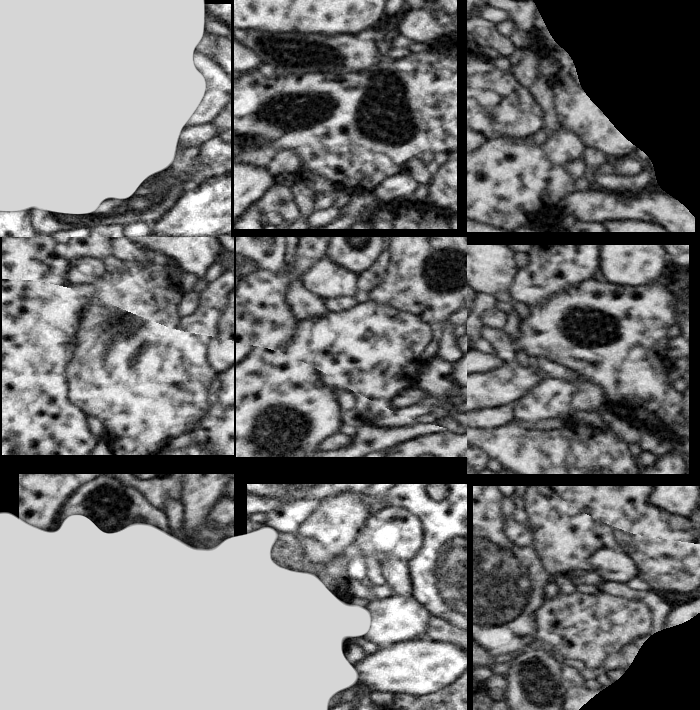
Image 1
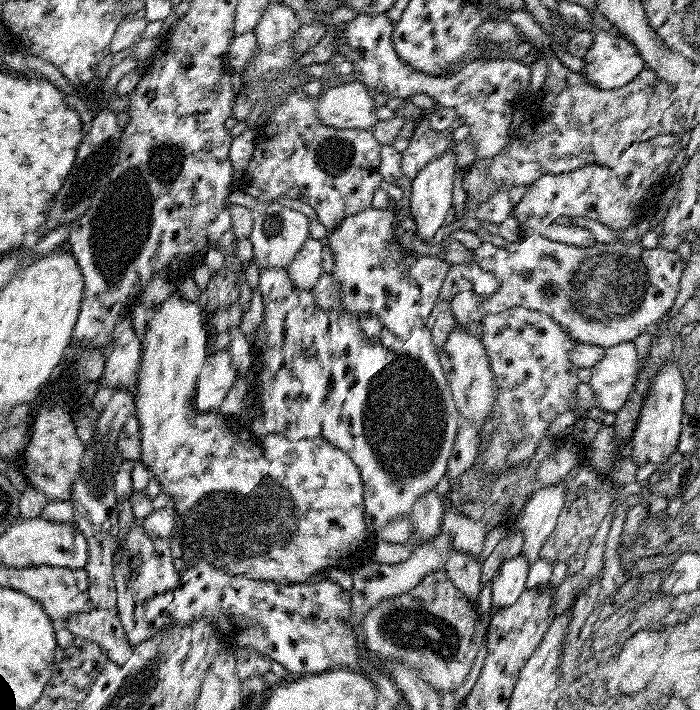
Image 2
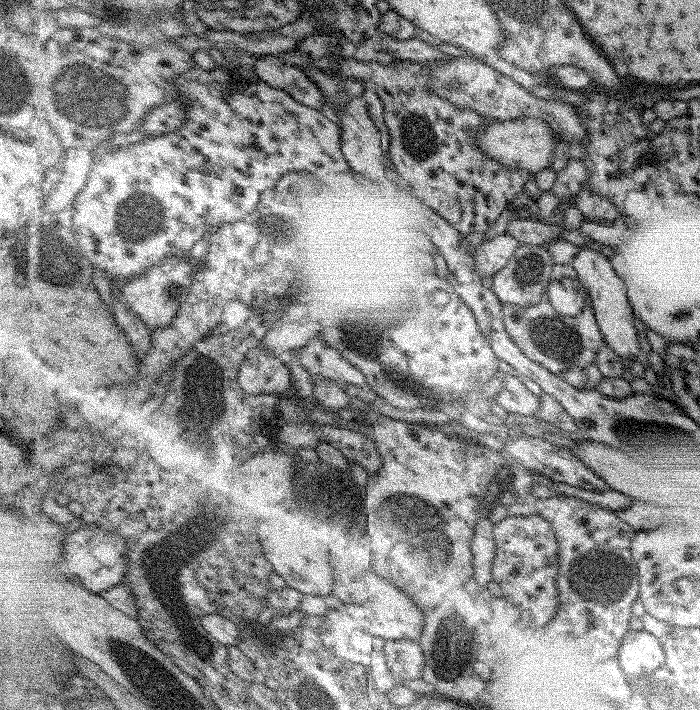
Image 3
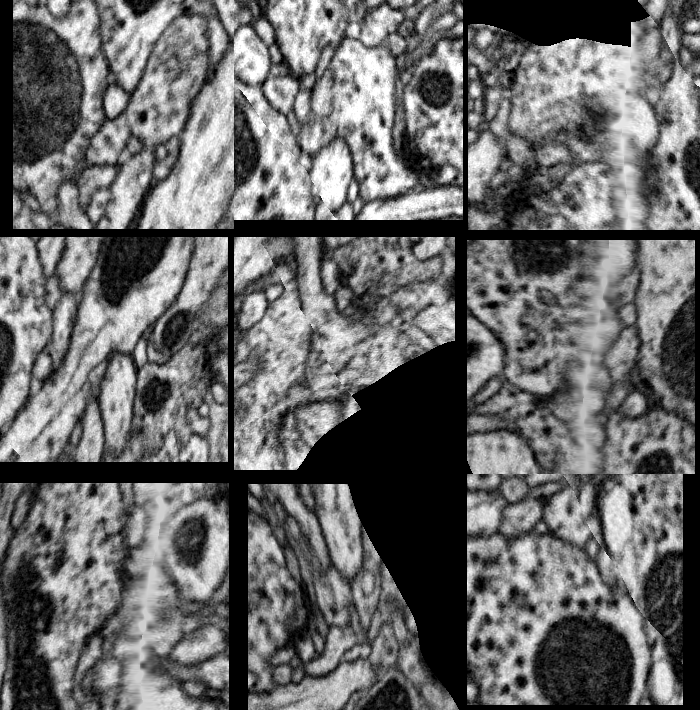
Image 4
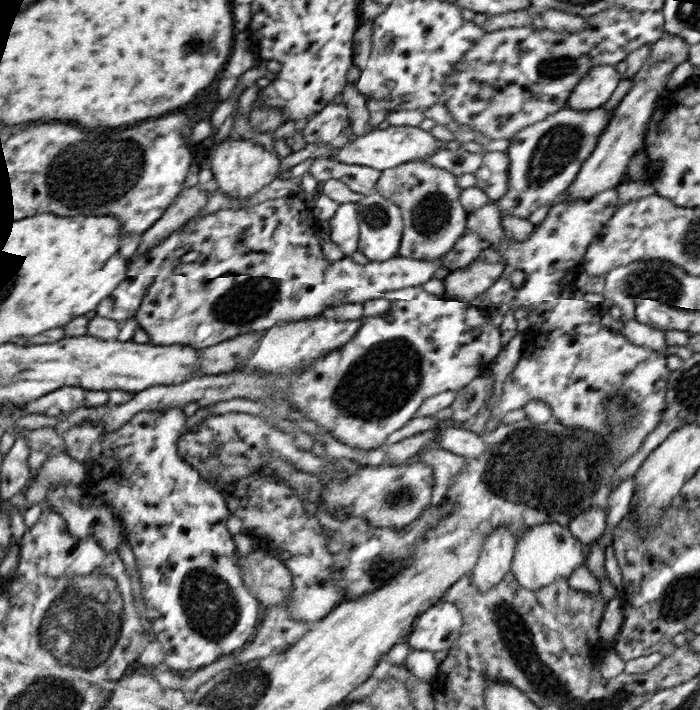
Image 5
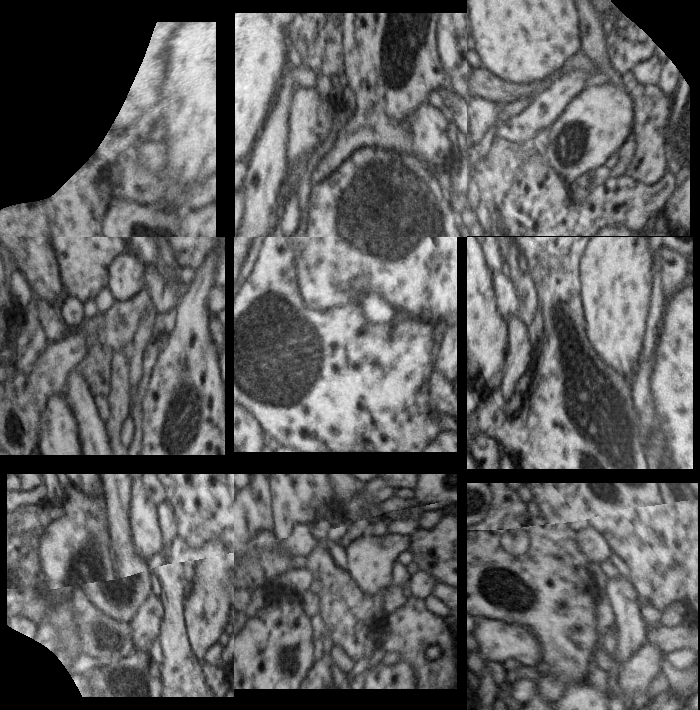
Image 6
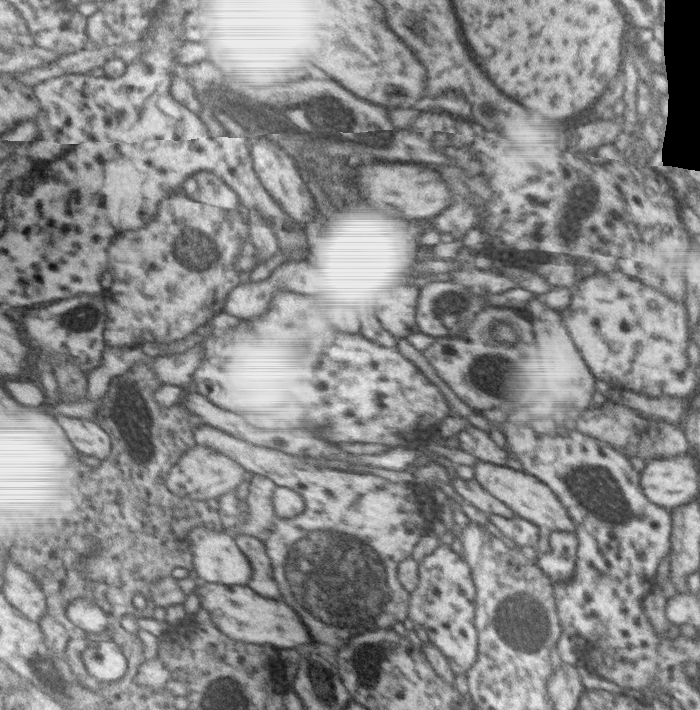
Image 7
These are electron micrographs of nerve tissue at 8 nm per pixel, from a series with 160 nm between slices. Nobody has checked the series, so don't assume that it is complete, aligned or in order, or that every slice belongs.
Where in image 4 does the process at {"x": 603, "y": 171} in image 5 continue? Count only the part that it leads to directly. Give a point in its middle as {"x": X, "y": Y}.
{"x": 327, "y": 185}

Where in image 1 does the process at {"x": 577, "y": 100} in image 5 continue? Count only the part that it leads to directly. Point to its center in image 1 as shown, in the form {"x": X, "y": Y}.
{"x": 634, "y": 259}

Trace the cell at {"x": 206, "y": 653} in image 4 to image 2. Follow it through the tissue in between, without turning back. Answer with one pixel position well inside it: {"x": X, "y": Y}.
{"x": 218, "y": 372}

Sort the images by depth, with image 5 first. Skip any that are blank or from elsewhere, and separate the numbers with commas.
5, 3, 7, 1, 2, 6, 4

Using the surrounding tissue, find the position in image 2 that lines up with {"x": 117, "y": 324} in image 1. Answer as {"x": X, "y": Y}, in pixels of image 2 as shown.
{"x": 238, "y": 512}

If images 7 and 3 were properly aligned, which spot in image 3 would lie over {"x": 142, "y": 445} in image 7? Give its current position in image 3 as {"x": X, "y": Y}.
{"x": 209, "y": 446}

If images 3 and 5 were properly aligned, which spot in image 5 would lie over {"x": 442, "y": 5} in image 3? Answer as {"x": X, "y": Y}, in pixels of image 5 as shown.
{"x": 84, "y": 249}

